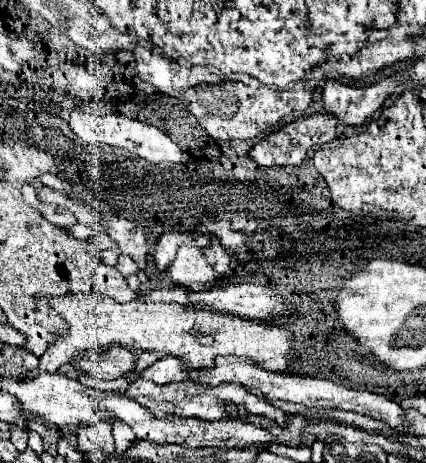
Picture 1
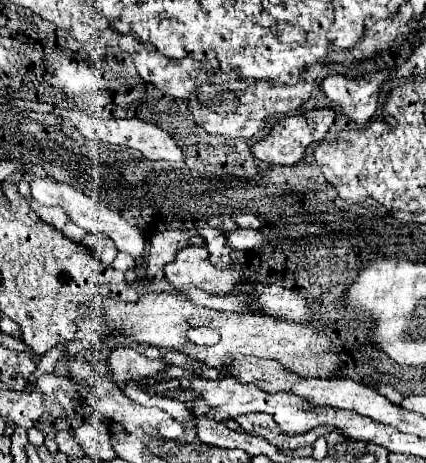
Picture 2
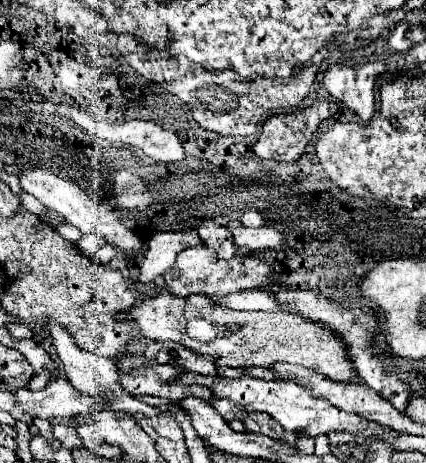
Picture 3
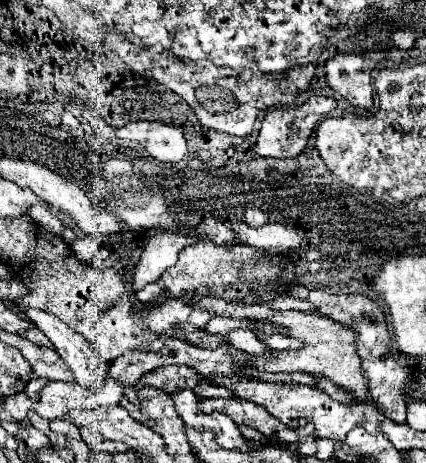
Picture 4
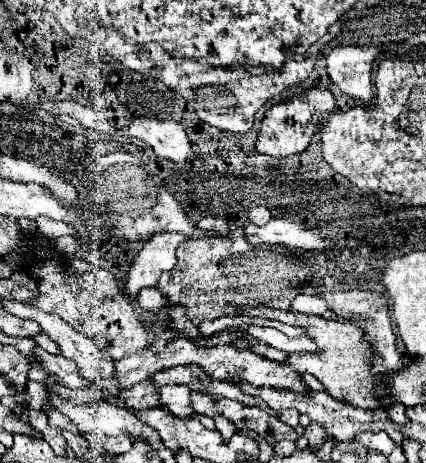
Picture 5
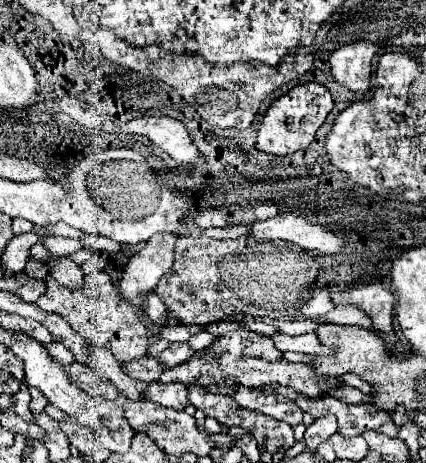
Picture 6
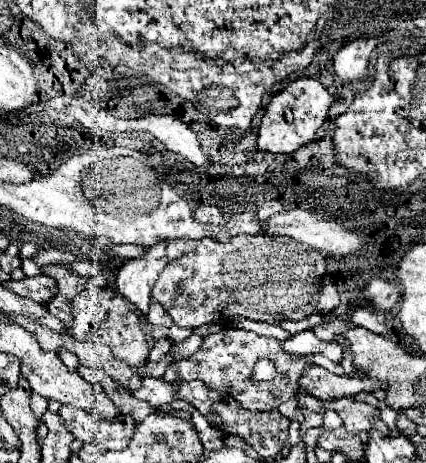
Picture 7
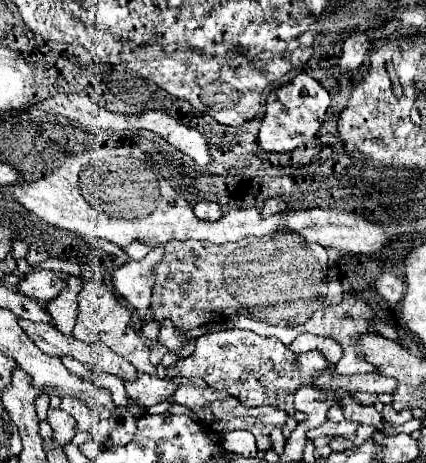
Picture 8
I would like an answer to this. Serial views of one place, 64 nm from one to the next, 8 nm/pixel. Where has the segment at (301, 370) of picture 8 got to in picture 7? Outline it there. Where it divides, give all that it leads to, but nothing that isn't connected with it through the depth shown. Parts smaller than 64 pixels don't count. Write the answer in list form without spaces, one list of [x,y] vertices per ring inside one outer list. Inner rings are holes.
[[[224,328],[216,334],[208,334],[198,348],[198,352],[186,360],[174,362],[166,368],[164,380],[176,382],[176,380],[202,380],[208,388],[220,390],[224,394],[234,396],[242,408],[246,410],[278,410],[288,420],[302,422],[304,416],[298,410],[296,394],[298,394],[298,380],[304,376],[304,370],[312,366],[312,356],[292,356],[282,350],[280,342],[276,338],[264,338],[254,332],[246,330],[234,330]],[[262,358],[270,358],[276,364],[276,378],[258,382],[252,378],[254,364]]]

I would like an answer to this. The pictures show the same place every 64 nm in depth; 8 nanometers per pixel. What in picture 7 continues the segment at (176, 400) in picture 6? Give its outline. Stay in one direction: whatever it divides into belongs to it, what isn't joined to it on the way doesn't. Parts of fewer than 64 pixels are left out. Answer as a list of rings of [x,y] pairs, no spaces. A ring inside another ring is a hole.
[[[144,376],[142,378],[142,386],[140,390],[132,390],[132,396],[146,400],[148,404],[152,404],[154,408],[166,404],[166,402],[174,402],[176,394],[178,394],[180,384],[178,382],[166,382],[162,378],[152,378],[152,376]]]

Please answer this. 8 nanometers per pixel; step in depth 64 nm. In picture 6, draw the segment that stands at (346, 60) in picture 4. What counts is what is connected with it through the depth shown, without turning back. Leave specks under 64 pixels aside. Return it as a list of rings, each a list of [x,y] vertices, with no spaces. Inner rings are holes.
[[[352,42],[330,56],[330,68],[336,82],[352,92],[368,92],[372,74],[372,56],[376,46],[372,42]]]

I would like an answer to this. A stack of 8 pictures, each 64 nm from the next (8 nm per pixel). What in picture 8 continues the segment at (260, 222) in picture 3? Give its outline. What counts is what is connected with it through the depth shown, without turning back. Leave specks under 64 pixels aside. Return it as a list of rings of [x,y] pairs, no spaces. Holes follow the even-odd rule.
[[[276,198],[268,199],[261,208],[262,216],[268,217],[280,213],[285,210],[285,208],[286,202]]]

